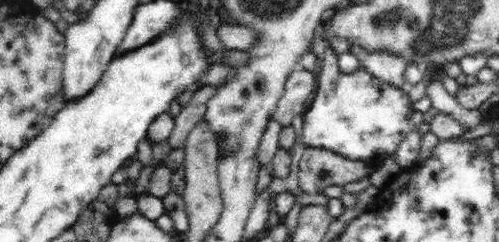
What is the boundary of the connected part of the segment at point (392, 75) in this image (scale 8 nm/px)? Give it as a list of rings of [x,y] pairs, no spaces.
[[[351,46],[350,52],[357,56],[358,66],[371,76],[397,87],[405,84],[403,74],[408,62],[404,58],[389,53],[367,53],[355,46]]]

